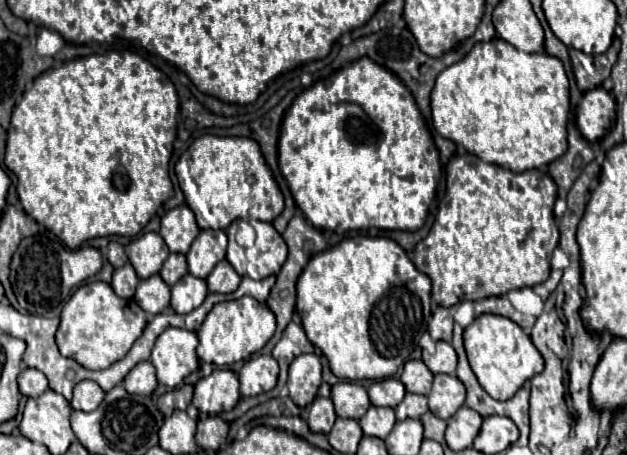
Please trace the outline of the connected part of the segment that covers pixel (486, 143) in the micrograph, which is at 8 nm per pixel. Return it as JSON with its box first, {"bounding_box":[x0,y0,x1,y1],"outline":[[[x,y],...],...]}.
{"bounding_box":[431,38,569,172],"outline":[[[493,38],[491,42],[477,42],[471,52],[459,60],[457,64],[445,68],[437,80],[435,80],[435,86],[433,86],[433,92],[431,92],[431,114],[433,114],[433,126],[435,130],[443,136],[443,138],[449,138],[453,140],[455,144],[461,144],[465,146],[467,152],[479,156],[481,160],[489,162],[489,164],[497,164],[497,166],[507,166],[511,168],[513,172],[525,172],[525,170],[531,170],[531,168],[539,168],[539,166],[545,166],[545,164],[551,164],[553,160],[557,160],[559,156],[565,154],[567,150],[567,116],[569,116],[569,80],[567,80],[567,74],[565,74],[565,68],[561,64],[559,58],[555,56],[549,56],[545,52],[535,52],[535,54],[527,54],[527,52],[521,52],[517,50],[515,46],[511,46],[509,42],[501,40],[501,38]]]}

